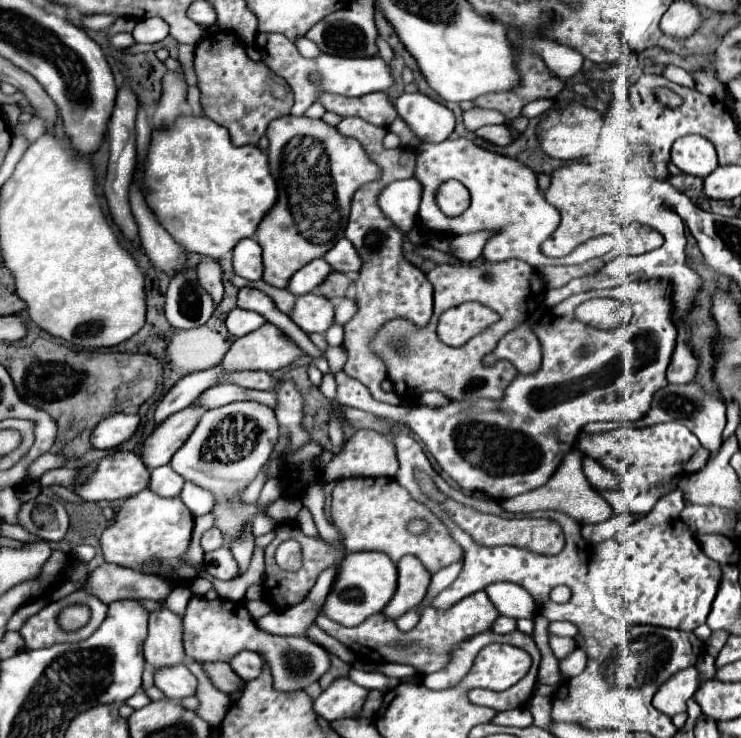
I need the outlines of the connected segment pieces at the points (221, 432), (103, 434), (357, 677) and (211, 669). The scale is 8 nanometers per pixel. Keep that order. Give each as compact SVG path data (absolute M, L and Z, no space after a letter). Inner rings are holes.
M233 402L215 410L207 410L189 440L171 458L171 468L185 480L215 492L231 496L249 486L279 438L275 412L259 402Z
M113 414L95 426L91 434L91 444L99 450L115 450L137 432L137 426L137 414Z
M351 668L349 670L349 676L353 678L355 684L363 684L367 690L377 688L381 692L387 692L387 690L395 688L401 682L401 680L395 680L395 678L385 676L381 672L363 672L363 670L357 670L357 668Z
M215 662L215 664L209 664L209 666L205 664L203 670L209 674L211 682L213 682L219 690L223 690L225 694L241 692L243 686L245 686L245 680L239 678L239 676L231 670L231 666L225 664L225 662Z

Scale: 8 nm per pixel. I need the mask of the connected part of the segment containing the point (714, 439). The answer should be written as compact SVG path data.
M691 382L691 384L669 384L665 388L659 390L659 394L655 392L653 398L653 406L649 410L649 414L637 424L637 426L653 426L653 424L661 424L661 422L671 422L677 420L683 426L687 426L701 442L703 446L707 446L707 450L711 452L719 452L721 442L723 442L723 428L725 428L725 402L721 398L719 392L711 390L707 392L699 382Z

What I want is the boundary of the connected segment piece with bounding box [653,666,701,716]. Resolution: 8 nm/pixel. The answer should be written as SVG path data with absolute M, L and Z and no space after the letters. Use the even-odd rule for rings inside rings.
M694 666L686 668L683 672L675 674L671 680L667 680L657 690L657 694L653 698L653 706L667 716L675 716L679 712L685 712L687 700L699 688L699 682L701 682L699 670Z

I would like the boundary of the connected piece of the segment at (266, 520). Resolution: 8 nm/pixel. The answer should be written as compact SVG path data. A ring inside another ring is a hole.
M259 514L259 516L255 516L255 520L253 520L253 534L255 534L255 538L257 538L257 536L263 536L263 534L271 532L275 526L277 526L277 522L275 522L273 518L269 518L269 516L265 516L265 514Z

